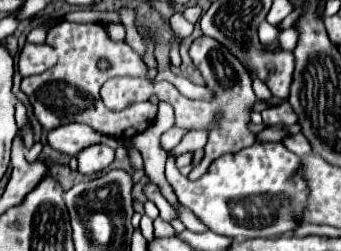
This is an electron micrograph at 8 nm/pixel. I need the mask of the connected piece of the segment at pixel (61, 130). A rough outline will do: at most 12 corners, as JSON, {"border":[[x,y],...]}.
{"border":[[63,124],[47,134],[49,146],[77,156],[91,144],[121,146],[85,124]]}

